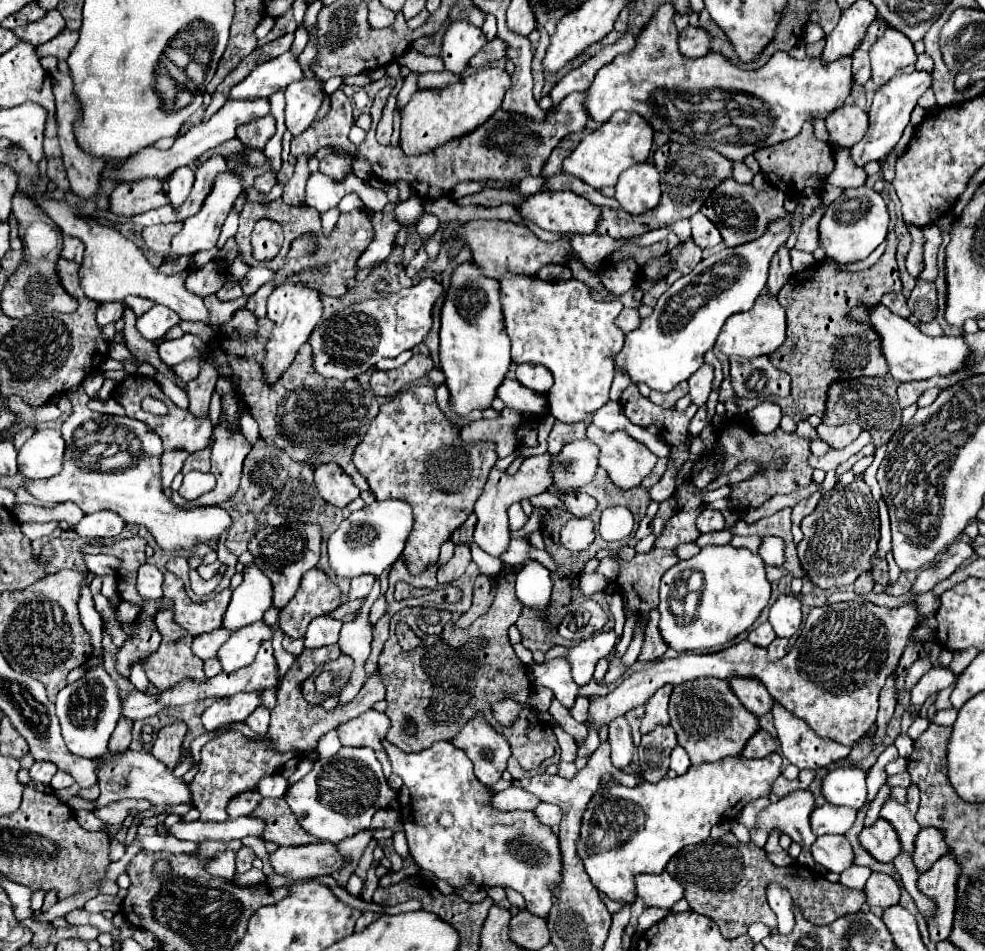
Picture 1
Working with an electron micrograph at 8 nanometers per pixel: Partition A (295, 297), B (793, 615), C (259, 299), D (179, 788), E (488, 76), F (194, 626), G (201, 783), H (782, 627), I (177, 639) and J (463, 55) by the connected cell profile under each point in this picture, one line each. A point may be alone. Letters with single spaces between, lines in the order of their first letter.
A
B H
C
D
E
F
G
I
J

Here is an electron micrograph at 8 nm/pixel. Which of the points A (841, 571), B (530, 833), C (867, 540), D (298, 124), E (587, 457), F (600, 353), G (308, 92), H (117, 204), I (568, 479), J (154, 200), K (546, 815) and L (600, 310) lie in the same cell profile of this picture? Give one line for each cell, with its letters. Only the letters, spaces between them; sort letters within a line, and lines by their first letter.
A C
B
D G
E I
F L
H J
K

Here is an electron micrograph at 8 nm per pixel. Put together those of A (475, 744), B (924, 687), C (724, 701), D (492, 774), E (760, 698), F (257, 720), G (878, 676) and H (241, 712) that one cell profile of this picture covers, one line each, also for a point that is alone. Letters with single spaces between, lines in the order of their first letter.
A D
B
C
E
F
G
H

